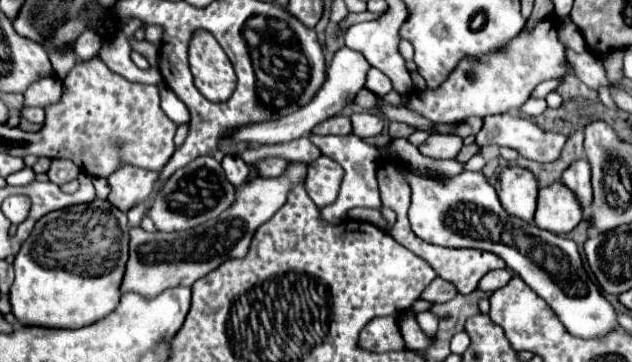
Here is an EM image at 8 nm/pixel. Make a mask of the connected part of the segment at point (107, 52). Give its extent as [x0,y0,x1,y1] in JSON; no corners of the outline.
[99,19,161,85]

